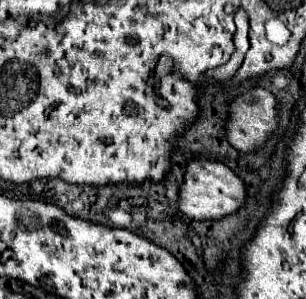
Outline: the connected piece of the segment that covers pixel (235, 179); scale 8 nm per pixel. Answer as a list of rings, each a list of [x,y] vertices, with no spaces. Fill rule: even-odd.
[[[192,160],[188,162],[184,186],[180,190],[180,212],[192,220],[220,220],[246,204],[246,182],[222,162]]]

